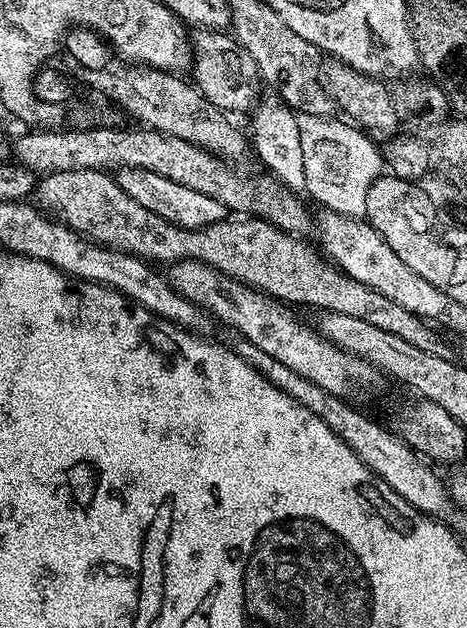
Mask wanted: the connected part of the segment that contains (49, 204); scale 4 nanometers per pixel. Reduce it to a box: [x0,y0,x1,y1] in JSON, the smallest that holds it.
[32,170,441,353]

